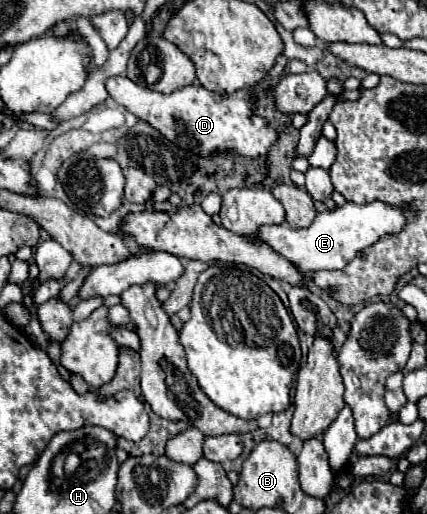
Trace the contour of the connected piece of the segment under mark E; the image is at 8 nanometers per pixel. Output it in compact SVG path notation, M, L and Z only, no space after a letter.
M381 201L367 205L345 203L341 209L331 209L317 213L315 221L307 229L291 229L287 223L281 225L263 225L255 235L245 235L257 243L269 245L275 253L291 261L301 273L313 273L319 269L343 269L359 251L375 243L387 233L401 231L405 223L403 213L397 207L391 207Z

